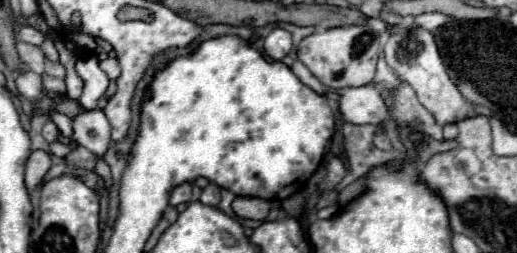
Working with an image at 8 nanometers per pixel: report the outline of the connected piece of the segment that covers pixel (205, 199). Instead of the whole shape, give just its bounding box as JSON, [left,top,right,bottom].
[201,184,221,206]

